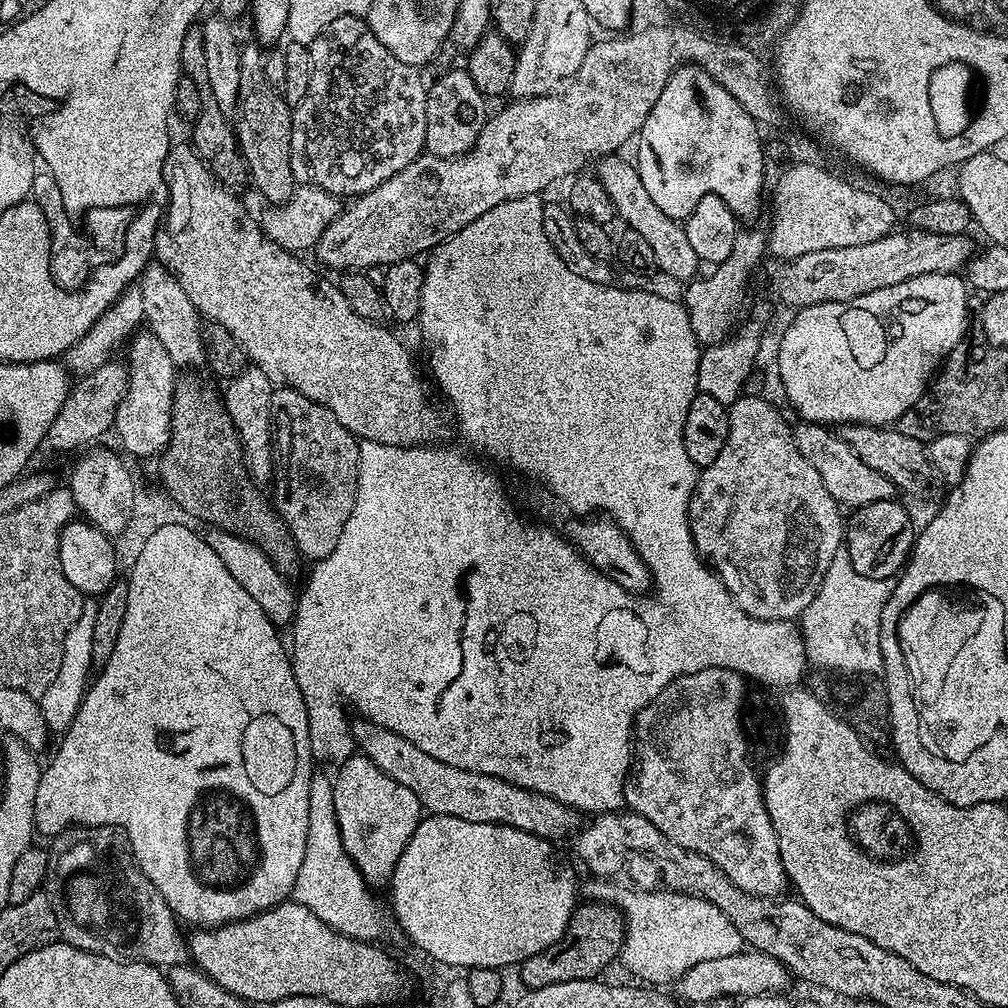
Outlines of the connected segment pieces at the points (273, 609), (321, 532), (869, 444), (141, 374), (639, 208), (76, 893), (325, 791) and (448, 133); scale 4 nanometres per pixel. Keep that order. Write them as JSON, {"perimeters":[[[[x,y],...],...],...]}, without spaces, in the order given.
{"perimeters":[[[[212,530],[212,533],[207,533],[206,539],[209,546],[211,546],[211,548],[213,548],[214,551],[216,551],[216,553],[218,554],[218,558],[222,558],[222,566],[226,566],[226,570],[230,570],[230,574],[234,574],[234,579],[238,581],[238,586],[242,586],[242,590],[246,590],[246,594],[250,594],[250,598],[254,598],[254,602],[258,602],[258,606],[262,606],[262,610],[265,612],[265,614],[268,615],[268,617],[270,618],[270,622],[277,626],[283,626],[283,624],[284,626],[291,625],[292,618],[296,614],[296,605],[298,603],[297,593],[294,591],[294,588],[292,592],[291,586],[288,585],[290,584],[289,581],[284,577],[282,573],[279,572],[278,569],[275,568],[275,566],[271,562],[271,558],[268,557],[268,555],[264,553],[263,550],[261,550],[259,545],[253,542],[249,542],[243,535],[233,534],[231,531],[228,530]]],[[[277,387],[272,393],[272,479],[270,488],[276,491],[275,511],[288,528],[299,549],[299,555],[308,562],[326,558],[334,546],[338,546],[338,537],[342,535],[342,526],[354,510],[354,498],[358,486],[358,458],[360,446],[357,437],[330,414],[321,404],[315,404],[310,398],[298,394],[292,388]]],[[[845,424],[839,429],[838,435],[849,444],[850,449],[862,462],[885,475],[895,489],[901,493],[909,492],[912,496],[924,496],[931,490],[932,480],[934,481],[933,466],[928,459],[925,441],[915,440],[904,432],[895,432],[896,430],[892,426]]],[[[148,330],[133,335],[127,348],[128,389],[116,411],[114,436],[124,443],[123,451],[129,457],[156,458],[167,449],[173,435],[172,406],[174,407],[176,400],[178,368],[158,338]]],[[[605,155],[600,160],[602,162],[598,175],[602,186],[606,186],[606,194],[610,194],[610,202],[614,202],[617,217],[621,221],[624,219],[623,223],[627,227],[638,230],[638,234],[646,238],[646,243],[654,249],[656,268],[659,271],[664,271],[672,280],[691,281],[700,272],[698,270],[702,268],[702,262],[686,239],[683,223],[658,210],[657,204],[650,199],[650,194],[646,194],[646,186],[642,186],[642,178],[631,159],[619,160],[618,157],[610,155]]],[[[72,826],[55,839],[55,871],[57,868],[68,876],[80,872],[80,884],[70,885],[64,892],[64,901],[56,908],[63,943],[115,960],[140,960],[144,964],[155,964],[164,970],[189,959],[188,941],[185,933],[180,933],[178,917],[170,910],[166,898],[162,898],[154,882],[150,882],[150,878],[146,878],[144,871],[136,864],[123,831],[112,826]]],[[[313,775],[310,782],[309,822],[306,830],[306,852],[302,854],[302,866],[294,882],[291,899],[314,910],[326,926],[338,930],[355,940],[383,942],[393,949],[409,943],[408,935],[400,928],[391,911],[384,908],[372,897],[373,889],[356,868],[355,862],[348,857],[342,846],[338,830],[338,818],[334,814],[333,777]]],[[[467,67],[452,68],[444,72],[436,81],[428,84],[428,101],[426,102],[426,134],[424,147],[429,157],[450,158],[469,152],[476,145],[484,121],[490,115],[486,97],[474,86]]]]}

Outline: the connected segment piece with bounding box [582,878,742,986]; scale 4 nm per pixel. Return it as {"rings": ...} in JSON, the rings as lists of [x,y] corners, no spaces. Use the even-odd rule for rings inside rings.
{"rings":[[[588,878],[588,881],[583,881],[582,892],[585,897],[591,898],[596,902],[614,902],[616,907],[624,914],[624,945],[620,951],[618,960],[619,963],[624,963],[634,975],[637,976],[637,981],[643,982],[648,986],[668,986],[680,979],[682,974],[686,974],[686,970],[690,970],[690,966],[698,966],[698,962],[710,962],[710,958],[730,958],[730,954],[741,951],[742,941],[738,930],[734,930],[734,926],[726,918],[726,914],[722,914],[722,910],[718,910],[718,906],[714,906],[709,900],[704,900],[701,896],[692,896],[689,892],[670,892],[667,890],[633,890],[631,887],[623,886],[624,888],[616,889],[615,883],[609,882],[604,878]]]}

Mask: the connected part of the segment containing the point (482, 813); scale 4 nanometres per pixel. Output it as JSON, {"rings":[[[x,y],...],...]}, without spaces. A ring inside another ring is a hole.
{"rings":[[[367,718],[355,721],[351,725],[351,733],[355,740],[355,747],[372,760],[374,766],[390,774],[394,782],[402,782],[406,790],[414,793],[425,813],[433,816],[453,816],[462,818],[466,822],[505,824],[511,828],[526,830],[530,834],[541,836],[543,840],[564,836],[577,827],[577,809],[541,792],[520,788],[502,778],[494,778],[458,766],[450,766],[446,762],[438,762],[438,758],[430,758],[426,750],[418,750],[418,746],[402,738],[402,734],[384,728],[381,724],[373,724]]]}

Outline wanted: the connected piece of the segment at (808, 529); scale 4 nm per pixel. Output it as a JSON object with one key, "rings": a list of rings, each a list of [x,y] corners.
{"rings":[[[742,394],[734,403],[727,405],[728,437],[726,446],[722,446],[722,454],[718,454],[718,458],[714,458],[714,462],[710,462],[710,466],[706,466],[699,473],[696,491],[692,493],[688,503],[688,525],[692,531],[697,552],[706,561],[708,567],[716,573],[716,577],[723,582],[726,590],[742,611],[759,620],[795,621],[806,610],[806,606],[810,606],[810,602],[814,602],[814,598],[822,586],[822,578],[826,574],[826,570],[830,570],[830,562],[834,562],[837,552],[841,551],[846,540],[846,520],[845,517],[840,517],[841,505],[830,496],[818,471],[814,470],[814,466],[799,453],[793,436],[793,425],[784,421],[783,414],[770,401],[763,400],[760,396],[748,395]]]}

